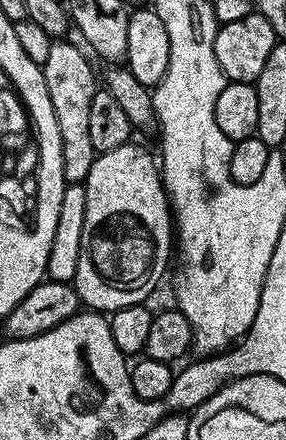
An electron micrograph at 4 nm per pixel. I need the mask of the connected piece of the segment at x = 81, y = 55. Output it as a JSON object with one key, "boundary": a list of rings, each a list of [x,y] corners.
{"boundary":[[[53,42],[49,46],[49,58],[44,62],[42,70],[45,74],[45,86],[49,86],[49,99],[53,101],[53,111],[57,113],[57,127],[61,129],[65,178],[68,184],[83,184],[97,155],[89,138],[89,105],[93,103],[97,84],[95,72],[87,61],[88,53],[78,43],[63,43],[67,42]]]}

